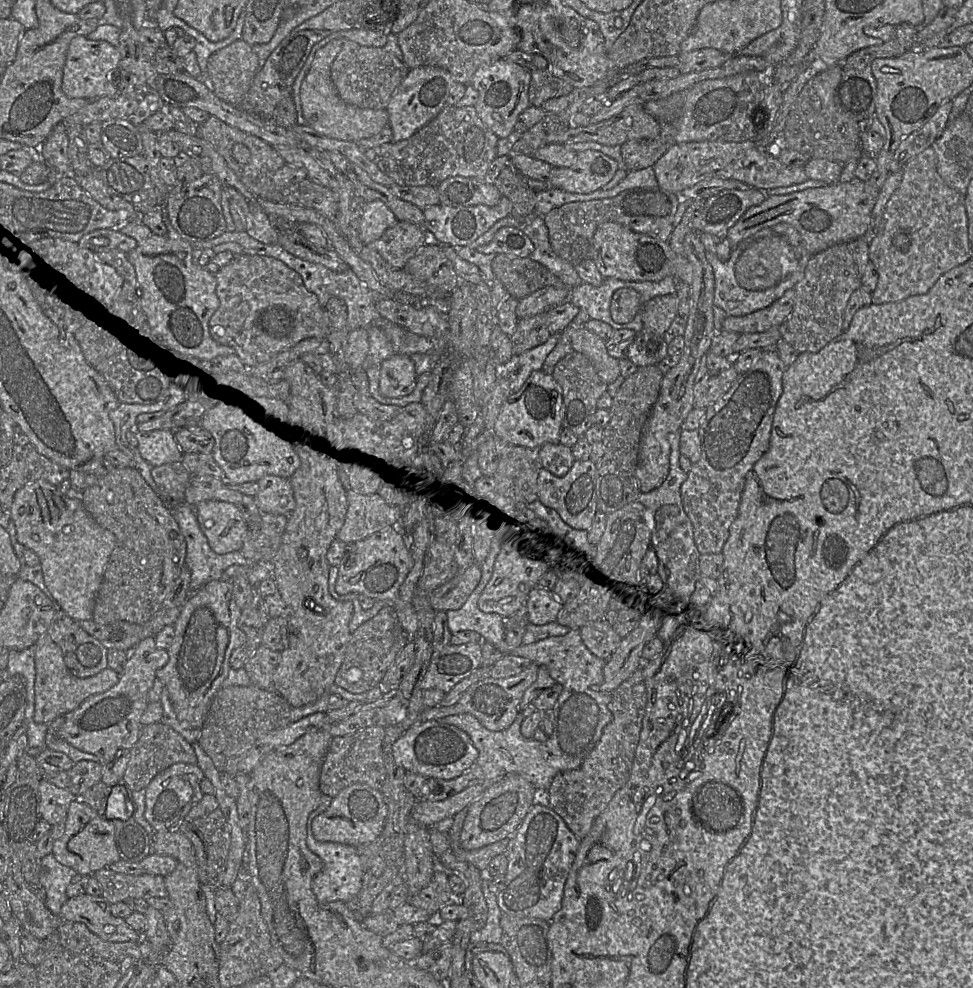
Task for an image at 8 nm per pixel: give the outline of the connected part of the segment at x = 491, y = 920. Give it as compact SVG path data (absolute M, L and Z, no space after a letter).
M485 875L482 879L482 891L488 907L487 921L481 929L471 935L470 942L489 942L500 943L502 937L502 928L500 926L500 917L502 911L499 908L497 894L489 889L490 879Z

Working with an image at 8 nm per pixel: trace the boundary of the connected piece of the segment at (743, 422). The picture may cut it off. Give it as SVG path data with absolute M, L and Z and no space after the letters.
M774 348L763 349L763 352L760 355L759 359L746 372L744 372L743 374L739 374L729 390L716 402L705 408L705 416L702 418L700 427L697 430L700 439L700 459L696 463L692 464L690 471L687 473L687 478L682 483L680 488L683 507L692 523L694 542L700 554L720 553L726 540L729 537L729 528L738 515L739 504L745 485L746 475L769 448L772 420L777 402L783 392L782 377L786 368L787 367L782 362L777 351Z

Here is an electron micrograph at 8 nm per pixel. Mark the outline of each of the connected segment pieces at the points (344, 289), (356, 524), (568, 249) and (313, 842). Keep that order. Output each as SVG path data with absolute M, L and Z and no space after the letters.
M245 230L225 231L221 235L206 242L191 245L193 245L193 247L205 249L213 248L214 246L224 242L236 242L240 244L243 248L244 253L265 255L281 260L300 275L305 287L317 296L322 307L326 305L327 301L331 297L341 298L345 302L347 307L348 328L369 328L372 326L380 328L379 322L384 318L381 317L381 315L376 310L375 303L381 298L389 297L383 297L383 295L378 292L371 292L368 288L365 287L364 283L359 280L359 278L350 268L348 268L344 272L337 273L323 266L322 264L301 259L289 253L278 243L264 244L252 238Z
M346 490L347 512L336 538L353 544L403 520L403 507L397 507L379 494L362 494Z
M658 186L636 188L623 191L613 198L563 204L543 217L553 251L561 259L575 265L591 258L595 231L606 222L618 223L634 232L668 241L679 202L679 195Z
M322 793L319 806L310 813L307 821L307 846L324 864L322 870L312 880L313 892L317 901L321 904L333 901L343 901L346 903L355 897L362 888L363 871L356 847L337 842L321 842L314 838L312 821L324 812L331 802L332 797Z

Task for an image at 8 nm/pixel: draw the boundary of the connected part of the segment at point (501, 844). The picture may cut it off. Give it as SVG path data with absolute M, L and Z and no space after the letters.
M462 809L453 816L453 825L448 831L451 848L457 859L468 862L485 872L495 856L506 852L509 838L501 839L475 850L464 849L460 843L460 835L466 815L467 809Z

